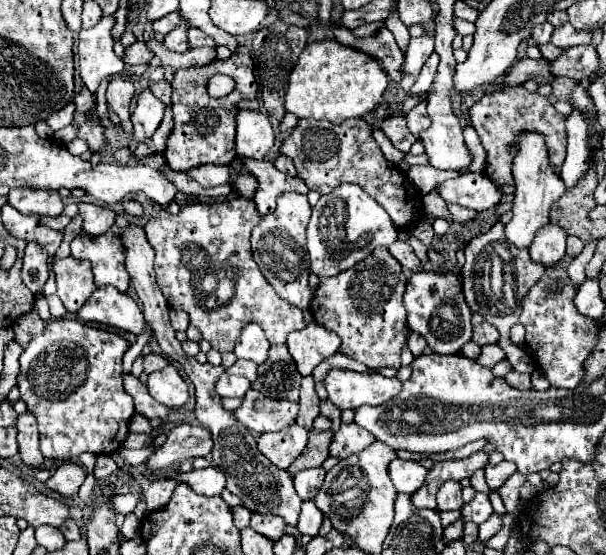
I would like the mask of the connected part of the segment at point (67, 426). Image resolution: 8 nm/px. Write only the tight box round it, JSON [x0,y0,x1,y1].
[17,319,135,461]

